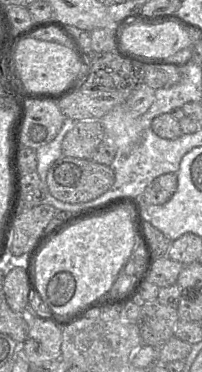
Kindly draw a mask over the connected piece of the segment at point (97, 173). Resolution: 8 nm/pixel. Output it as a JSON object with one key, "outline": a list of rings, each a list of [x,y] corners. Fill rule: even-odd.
{"outline":[[[62,156],[48,169],[46,184],[55,199],[71,204],[94,200],[115,182],[112,166],[91,159]]]}

